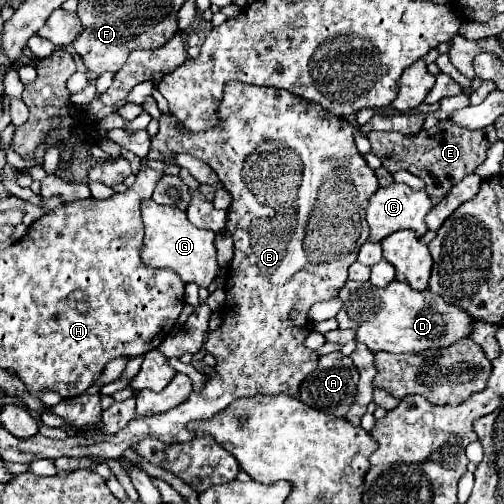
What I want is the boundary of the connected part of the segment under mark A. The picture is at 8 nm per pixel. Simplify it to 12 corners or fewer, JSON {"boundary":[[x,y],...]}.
{"boundary":[[329,353],[299,401],[345,417],[359,381],[351,357]]}

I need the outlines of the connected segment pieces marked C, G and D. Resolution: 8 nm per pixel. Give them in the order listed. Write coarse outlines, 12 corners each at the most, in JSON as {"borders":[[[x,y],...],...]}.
{"borders":[[[403,183],[377,189],[367,207],[371,243],[399,229],[427,233],[431,199]],[[141,203],[143,263],[209,287],[215,233],[177,207]],[[347,281],[339,327],[371,351],[447,349],[467,311],[429,289]]]}

